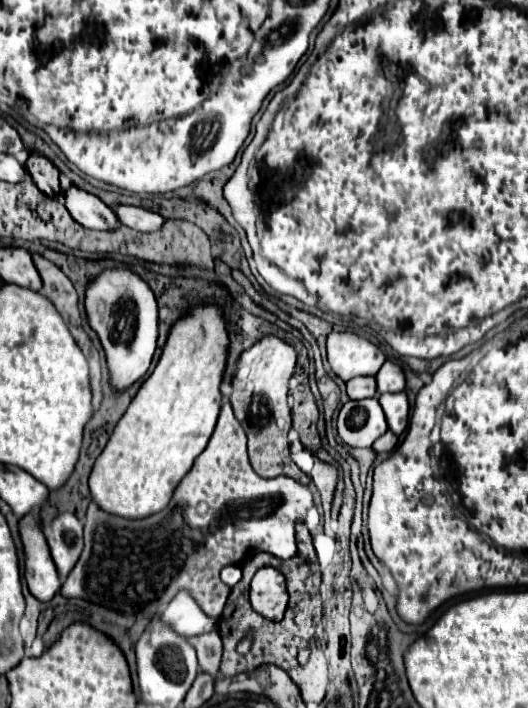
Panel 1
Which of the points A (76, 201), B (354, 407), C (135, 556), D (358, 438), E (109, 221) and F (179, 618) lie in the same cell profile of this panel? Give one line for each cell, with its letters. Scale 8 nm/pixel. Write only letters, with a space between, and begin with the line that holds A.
A E
B D
C
F

